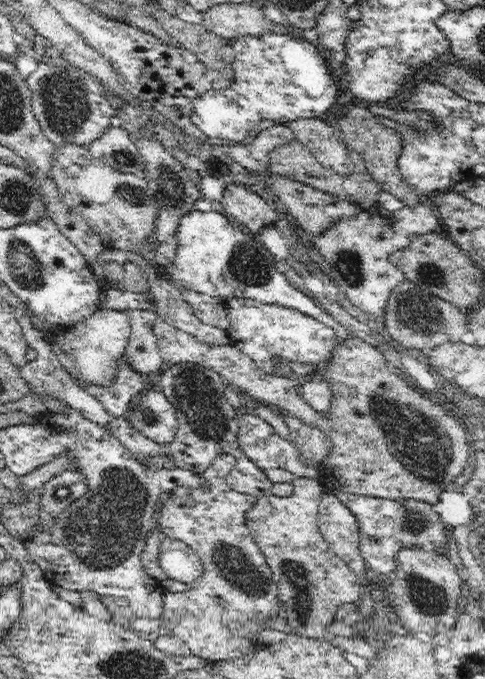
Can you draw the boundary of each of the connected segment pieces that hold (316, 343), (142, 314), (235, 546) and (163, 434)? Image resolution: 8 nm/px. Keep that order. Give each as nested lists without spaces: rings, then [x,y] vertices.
[[[252,299],[235,300],[225,302],[228,313],[230,313],[230,324],[227,330],[227,336],[231,345],[235,345],[241,352],[248,355],[262,370],[270,373],[272,370],[272,356],[277,354],[289,361],[313,362],[317,370],[326,368],[330,352],[332,352],[336,343],[334,328],[301,310],[288,308],[277,303],[260,303]]]
[[[140,309],[124,312],[131,326],[130,344],[124,359],[130,365],[130,370],[146,378],[150,372],[166,366],[159,354],[156,338],[152,335],[152,324],[157,318],[157,312]]]
[[[220,455],[214,459],[203,477],[208,481],[209,489],[188,489],[178,487],[171,491],[159,506],[157,518],[164,536],[178,538],[189,544],[199,555],[204,564],[204,574],[194,580],[190,589],[184,592],[165,591],[162,598],[166,624],[176,636],[188,644],[191,654],[204,658],[209,663],[242,656],[247,648],[256,646],[259,631],[275,617],[281,601],[276,583],[272,578],[268,560],[262,552],[257,539],[253,538],[247,516],[254,508],[258,498],[234,490],[227,482],[226,475],[236,466],[237,460],[232,455]]]
[[[159,386],[143,389],[130,403],[124,419],[132,430],[163,448],[172,444],[180,426],[173,404]]]

